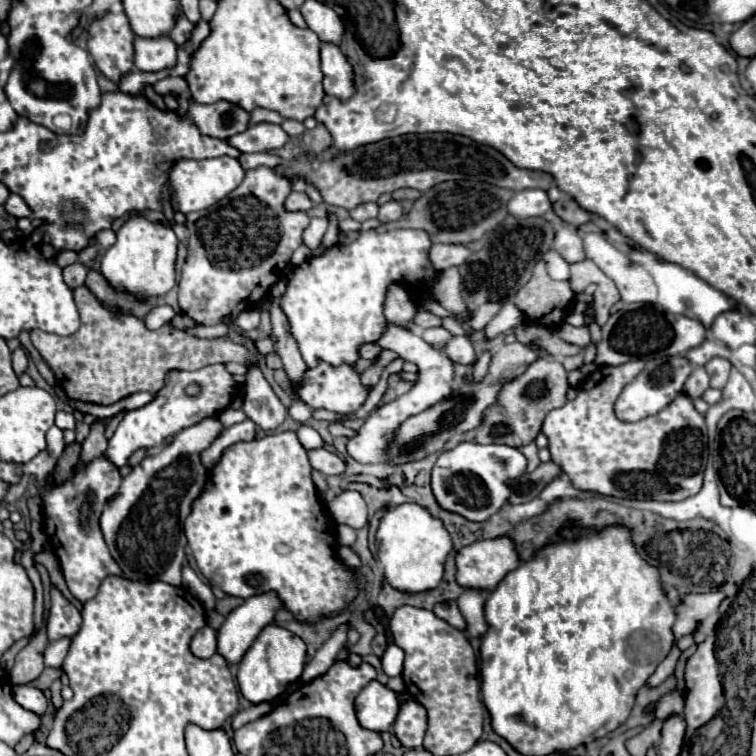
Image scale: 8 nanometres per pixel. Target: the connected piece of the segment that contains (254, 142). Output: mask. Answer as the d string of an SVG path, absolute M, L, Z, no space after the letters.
M256 123L248 127L244 133L234 135L228 139L232 147L236 147L240 153L256 153L256 151L272 151L284 147L284 143L290 139L290 135L280 127L272 123Z

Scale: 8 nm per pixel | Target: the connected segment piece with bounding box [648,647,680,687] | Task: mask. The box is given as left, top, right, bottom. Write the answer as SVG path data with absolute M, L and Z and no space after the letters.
M674 647L672 651L670 651L670 655L658 665L658 669L656 669L656 673L648 679L648 685L660 685L668 675L672 675L674 673L674 667L676 667L676 661L678 661L678 657L680 657L680 651L678 651L678 647Z

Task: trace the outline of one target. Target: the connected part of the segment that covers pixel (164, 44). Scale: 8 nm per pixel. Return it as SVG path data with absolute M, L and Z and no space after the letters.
M170 37L142 39L134 41L134 65L140 71L162 71L176 65L176 43Z

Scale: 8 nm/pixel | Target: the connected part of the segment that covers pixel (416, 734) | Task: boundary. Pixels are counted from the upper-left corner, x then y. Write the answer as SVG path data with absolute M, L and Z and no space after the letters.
M402 691L398 699L400 711L394 721L394 733L406 749L418 749L422 747L422 739L426 733L426 709L406 691Z

